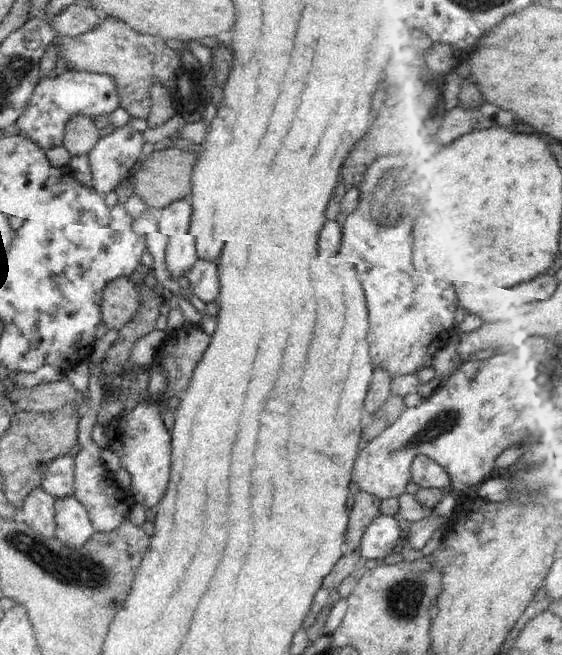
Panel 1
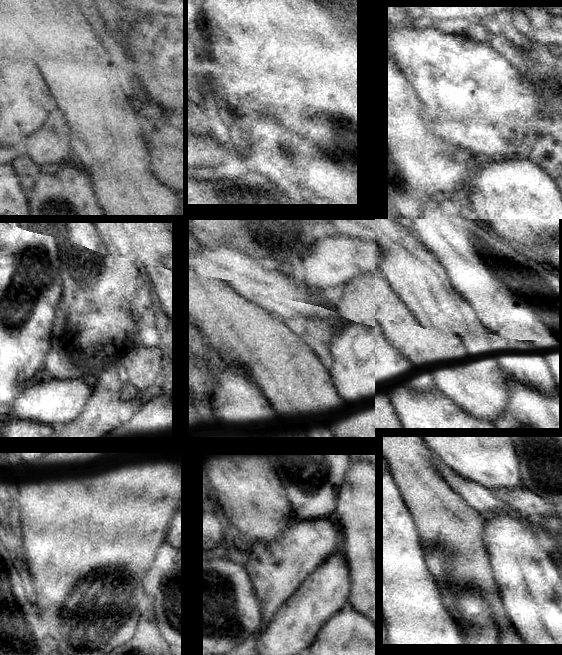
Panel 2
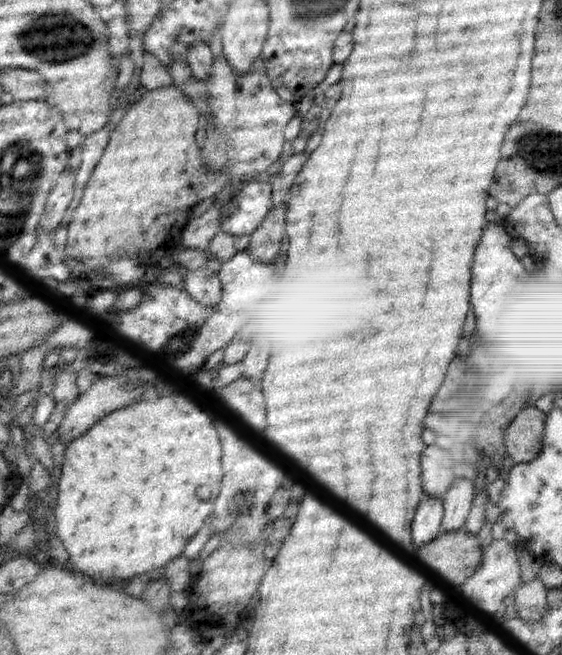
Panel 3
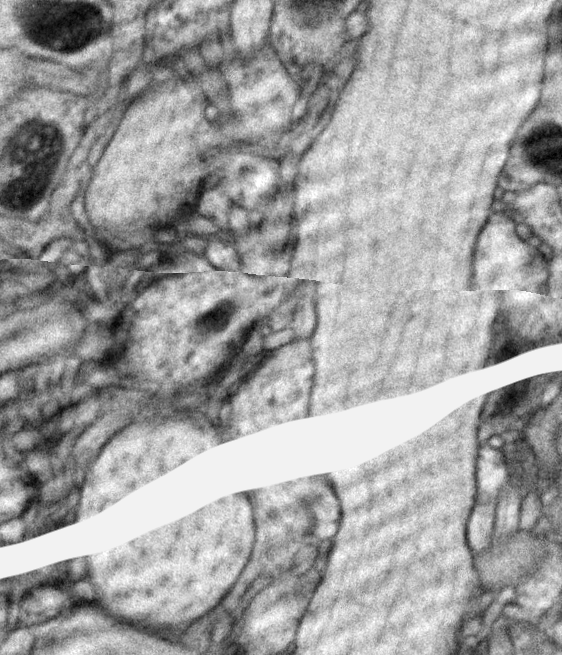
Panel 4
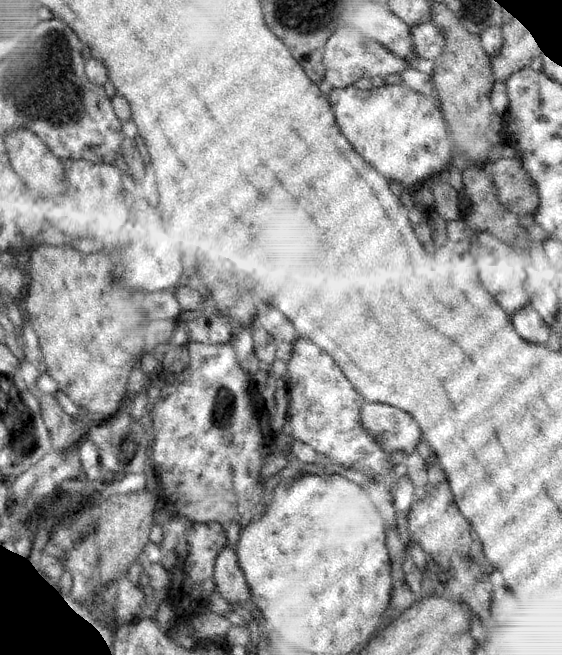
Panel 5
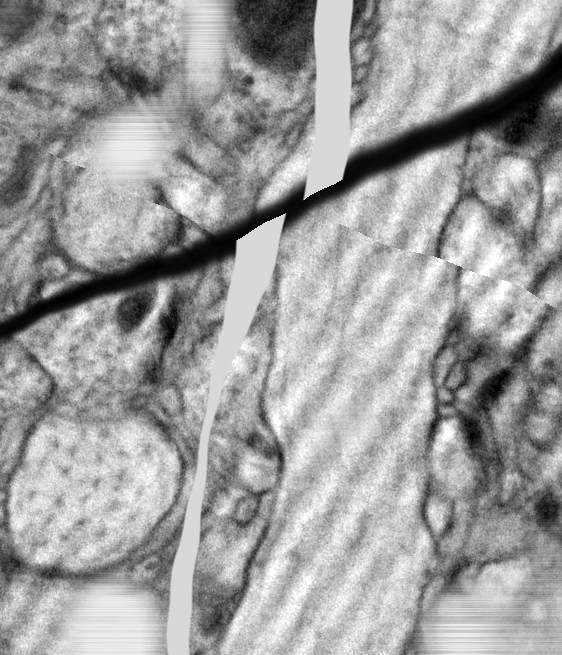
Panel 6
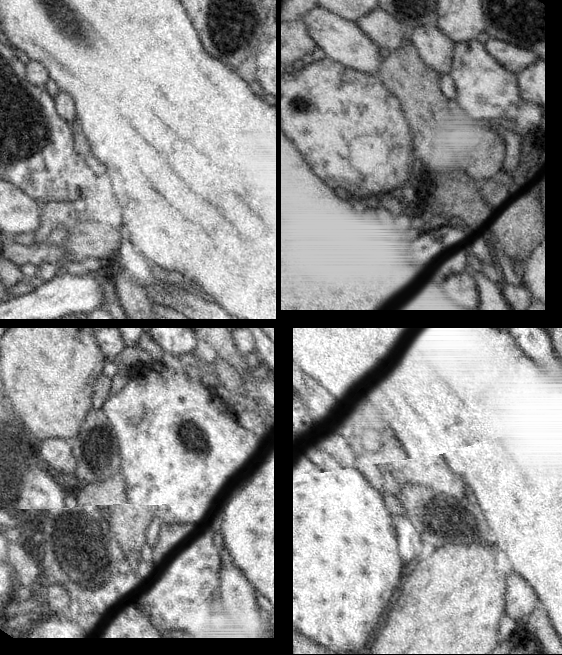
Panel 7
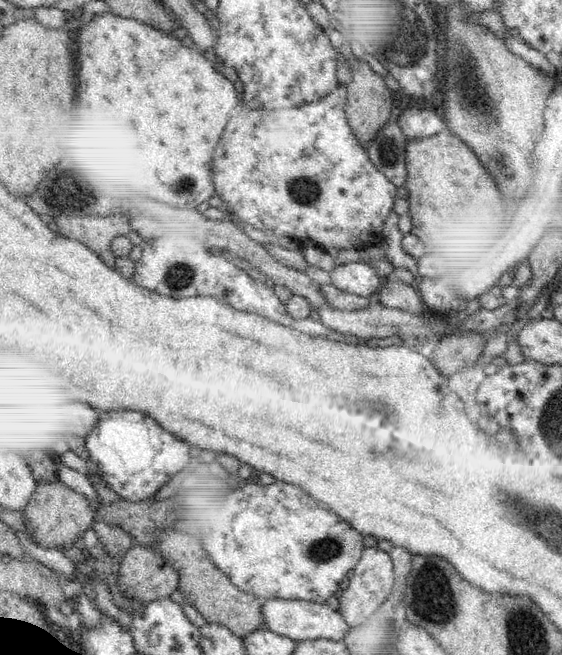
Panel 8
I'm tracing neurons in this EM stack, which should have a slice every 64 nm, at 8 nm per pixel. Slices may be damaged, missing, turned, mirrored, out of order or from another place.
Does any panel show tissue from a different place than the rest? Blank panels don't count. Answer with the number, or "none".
2

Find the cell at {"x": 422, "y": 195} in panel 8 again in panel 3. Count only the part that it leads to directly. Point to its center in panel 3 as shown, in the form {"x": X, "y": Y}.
{"x": 138, "y": 201}

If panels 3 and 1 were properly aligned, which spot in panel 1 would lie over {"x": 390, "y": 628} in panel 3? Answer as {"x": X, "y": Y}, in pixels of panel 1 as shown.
{"x": 244, "y": 76}

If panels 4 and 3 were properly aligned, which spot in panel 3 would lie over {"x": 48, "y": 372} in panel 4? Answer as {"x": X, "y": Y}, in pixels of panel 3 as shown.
{"x": 26, "y": 363}

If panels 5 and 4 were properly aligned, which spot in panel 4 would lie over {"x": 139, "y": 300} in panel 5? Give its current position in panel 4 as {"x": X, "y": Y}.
{"x": 204, "y": 188}

